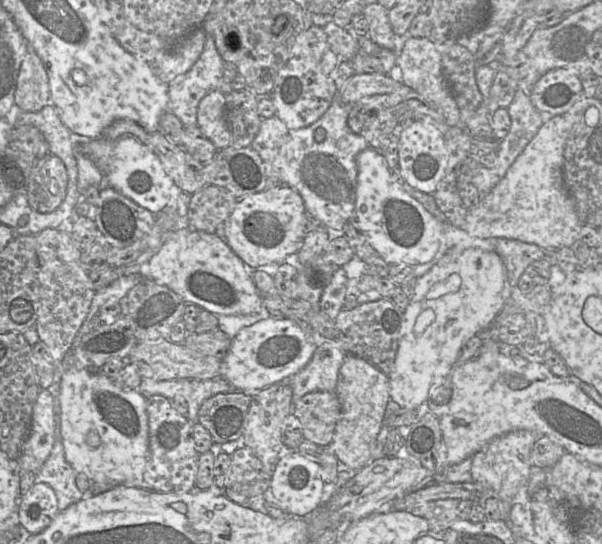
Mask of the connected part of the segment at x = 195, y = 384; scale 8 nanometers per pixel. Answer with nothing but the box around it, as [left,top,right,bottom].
[138,377,238,422]

